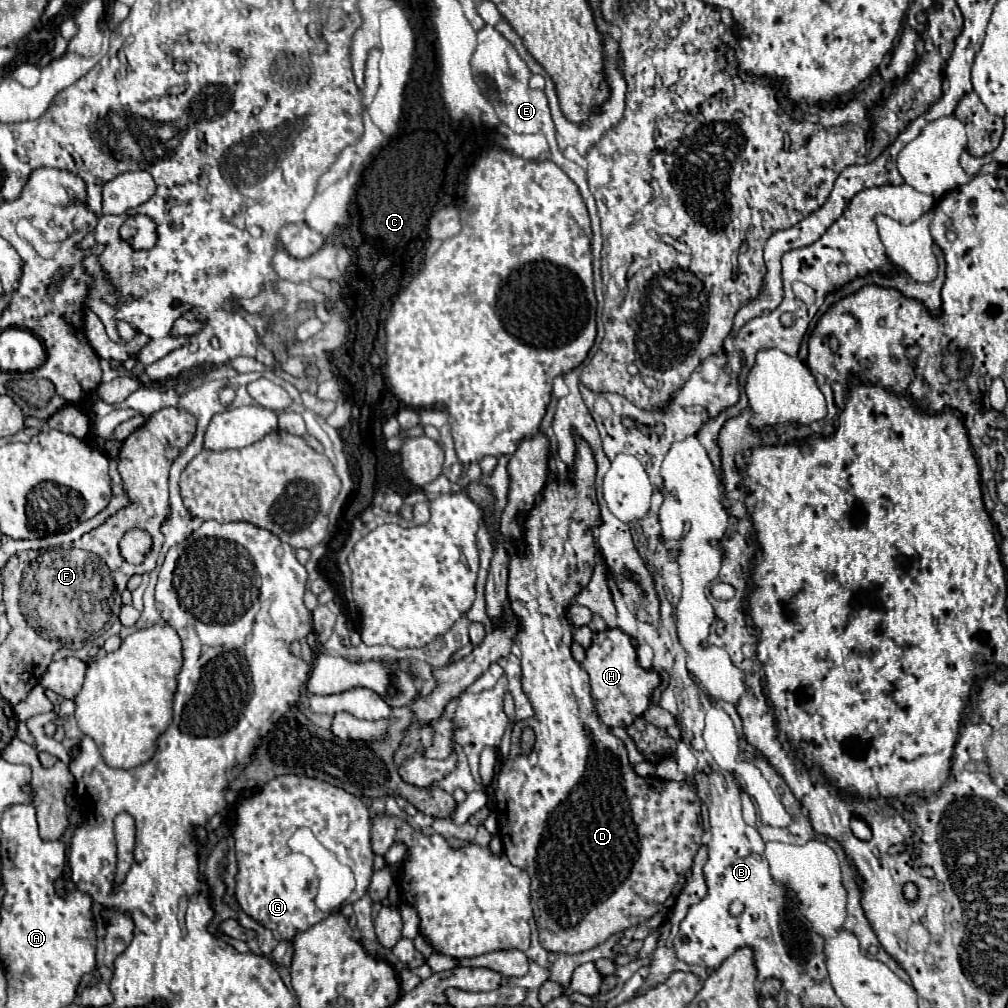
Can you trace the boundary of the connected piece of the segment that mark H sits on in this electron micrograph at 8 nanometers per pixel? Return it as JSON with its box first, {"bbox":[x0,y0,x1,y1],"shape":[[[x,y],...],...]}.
{"bbox":[583,629,659,727],"shape":[[[605,629],[593,637],[593,645],[587,649],[583,669],[589,675],[599,719],[607,727],[629,727],[639,715],[645,713],[649,707],[651,691],[659,685],[659,675],[639,667],[631,637],[619,629]]]}

